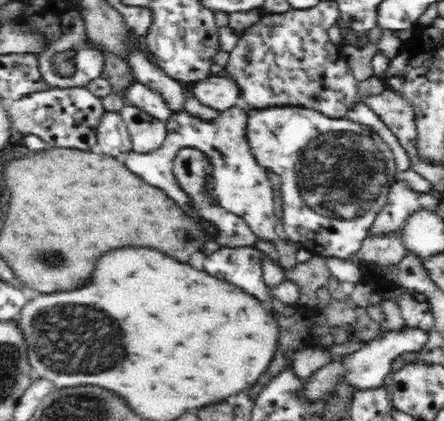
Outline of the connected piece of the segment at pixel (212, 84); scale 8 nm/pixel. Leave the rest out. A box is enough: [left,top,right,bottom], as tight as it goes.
[190,75,241,112]

